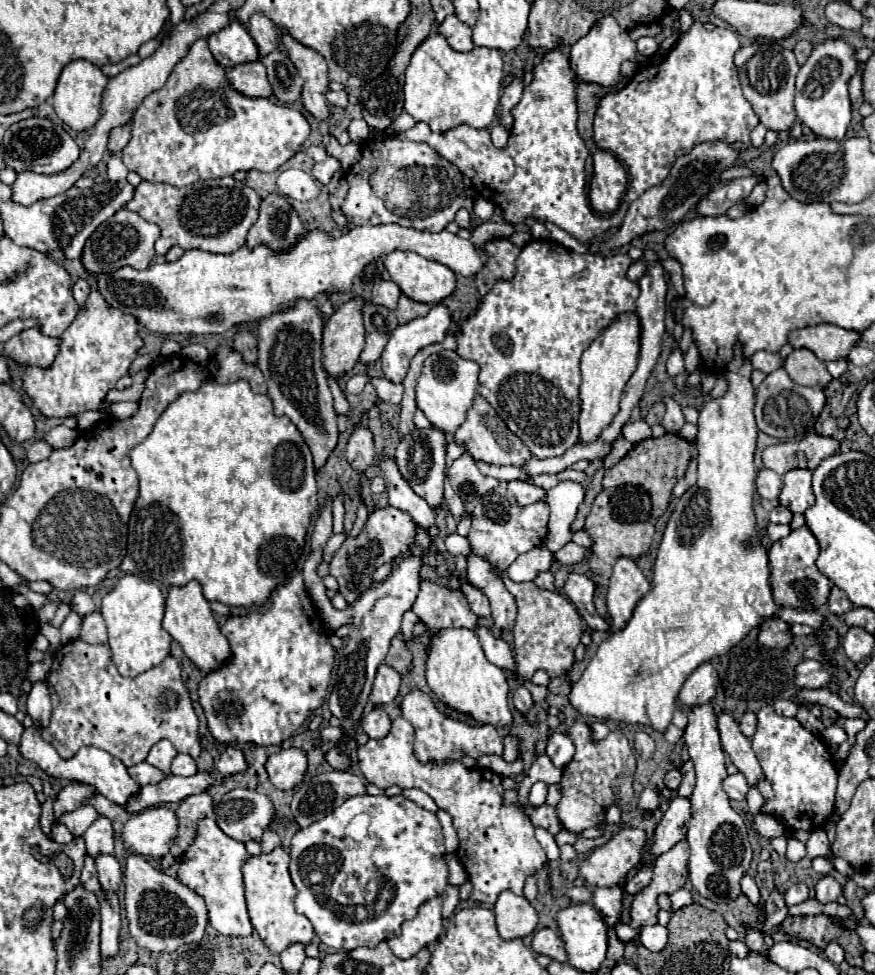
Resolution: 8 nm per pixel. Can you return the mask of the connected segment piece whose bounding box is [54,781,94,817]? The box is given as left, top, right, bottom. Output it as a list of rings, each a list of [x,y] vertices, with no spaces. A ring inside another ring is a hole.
[[[78,781],[68,783],[58,793],[58,799],[54,803],[54,815],[60,817],[62,813],[70,813],[70,811],[78,809],[78,803],[82,803],[84,799],[88,799],[92,795],[94,795],[94,785],[84,785]]]

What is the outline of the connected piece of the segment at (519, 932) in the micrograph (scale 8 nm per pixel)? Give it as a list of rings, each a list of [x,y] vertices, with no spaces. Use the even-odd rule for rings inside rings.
[[[512,891],[500,893],[494,905],[496,925],[502,939],[524,939],[536,931],[538,915],[534,907],[526,901],[526,897],[514,895]]]

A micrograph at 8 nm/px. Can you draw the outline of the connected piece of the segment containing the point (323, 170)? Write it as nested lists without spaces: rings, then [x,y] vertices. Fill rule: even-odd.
[[[328,157],[324,163],[316,163],[312,167],[312,175],[322,183],[322,185],[328,185],[330,179],[334,177],[334,173],[340,169],[340,163],[334,159],[334,157]]]

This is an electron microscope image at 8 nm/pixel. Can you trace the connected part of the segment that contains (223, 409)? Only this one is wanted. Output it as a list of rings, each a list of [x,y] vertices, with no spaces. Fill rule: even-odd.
[[[208,379],[206,383],[202,383],[202,387],[198,391],[182,393],[158,417],[152,435],[148,435],[148,439],[142,445],[132,449],[130,459],[132,459],[132,467],[140,479],[140,493],[134,503],[134,511],[130,515],[128,551],[120,565],[120,571],[132,573],[140,579],[162,583],[166,587],[182,587],[194,579],[202,585],[204,597],[208,601],[220,601],[224,605],[236,605],[236,607],[264,605],[268,601],[272,589],[276,585],[284,583],[292,575],[292,571],[296,569],[296,565],[300,561],[308,525],[312,521],[312,515],[318,509],[316,473],[314,473],[314,465],[312,465],[312,455],[310,455],[310,449],[304,443],[300,431],[294,427],[294,423],[288,417],[276,417],[272,413],[270,397],[254,393],[246,379],[238,379],[238,381],[226,383],[226,385],[216,383],[214,379]]]

